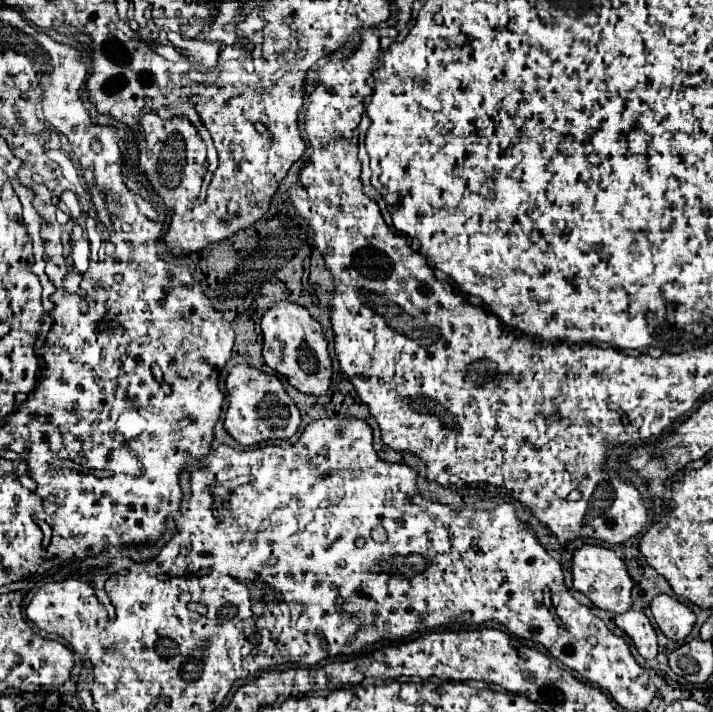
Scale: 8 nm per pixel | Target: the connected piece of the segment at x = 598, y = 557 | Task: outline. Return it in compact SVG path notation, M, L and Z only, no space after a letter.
M583 545L573 557L573 587L585 593L599 609L625 613L631 609L631 589L633 579L629 577L625 563L615 555L615 551L597 545Z

